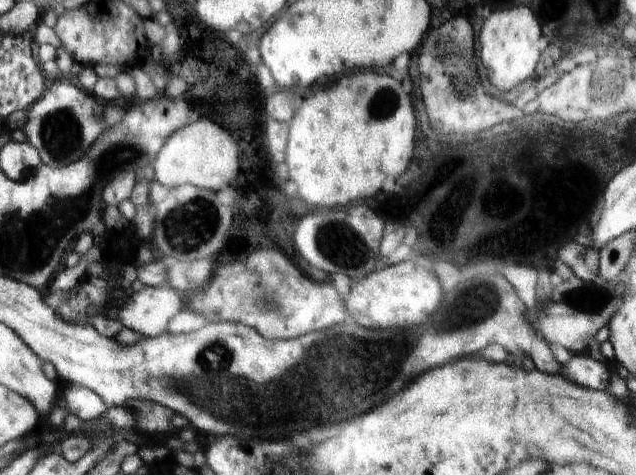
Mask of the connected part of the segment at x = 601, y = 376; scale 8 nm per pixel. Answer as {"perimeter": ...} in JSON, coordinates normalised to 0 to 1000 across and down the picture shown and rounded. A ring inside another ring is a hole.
{"perimeter":[[[909,745],[887,768],[882,789],[920,819],[950,823],[961,800],[962,775],[962,762],[937,760],[920,745]]]}

